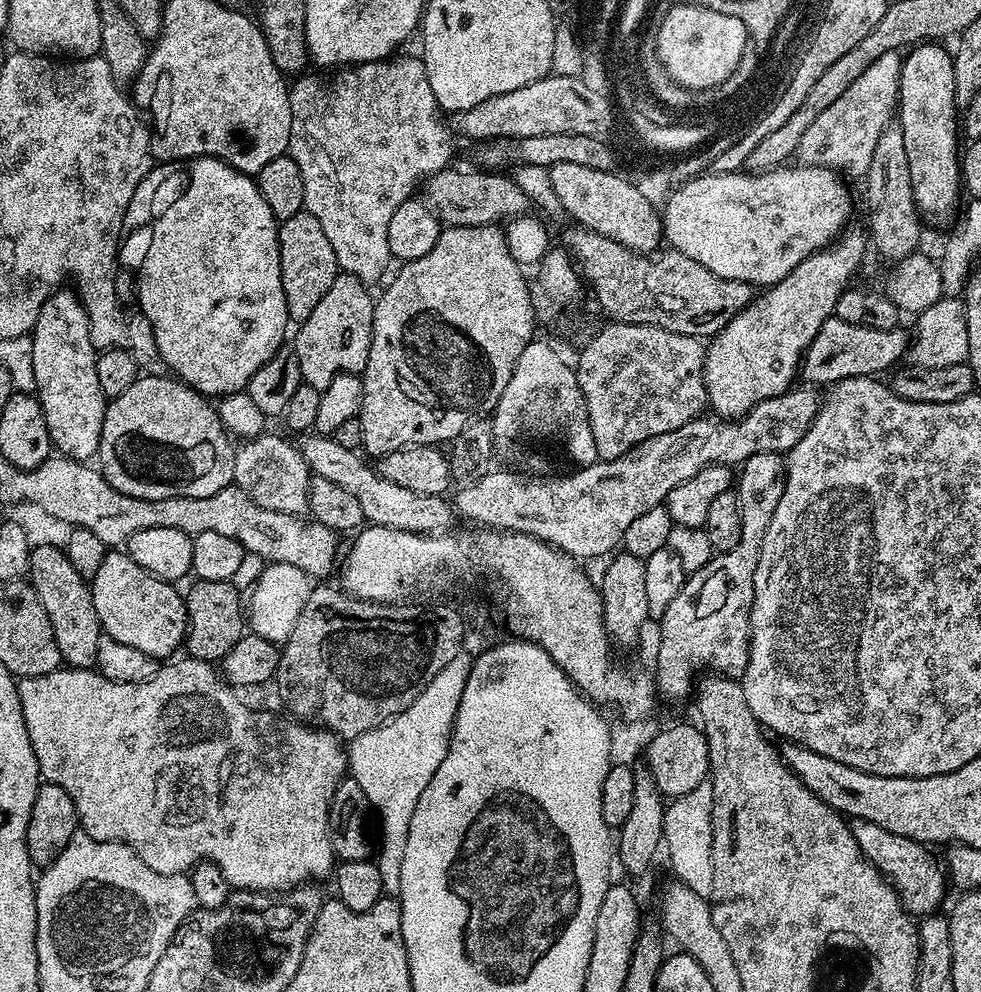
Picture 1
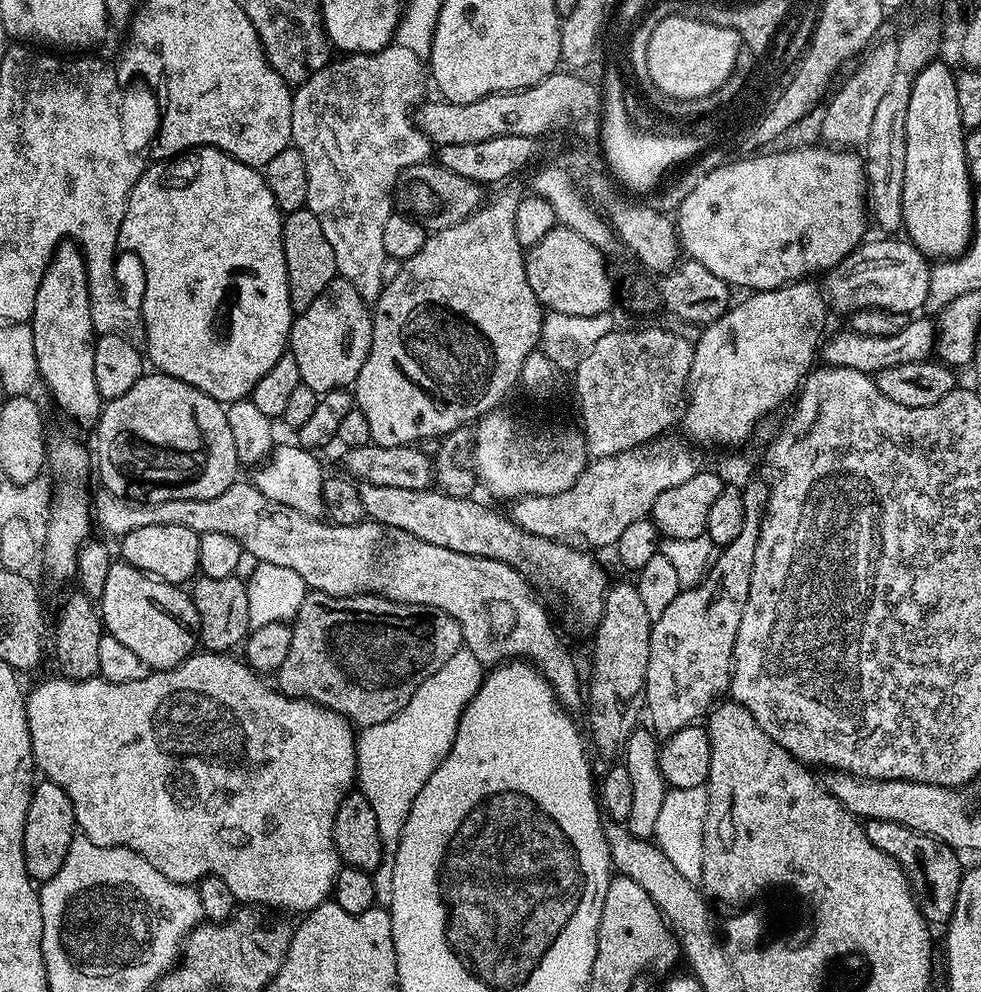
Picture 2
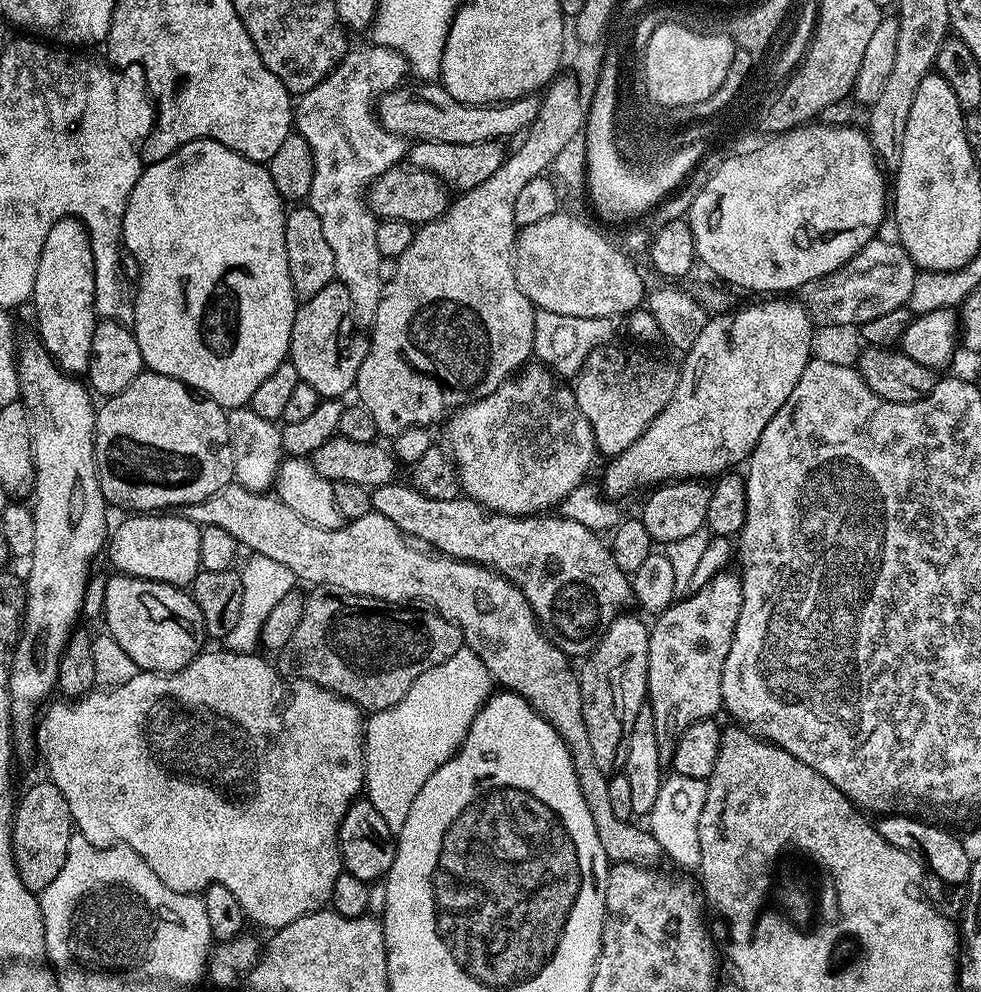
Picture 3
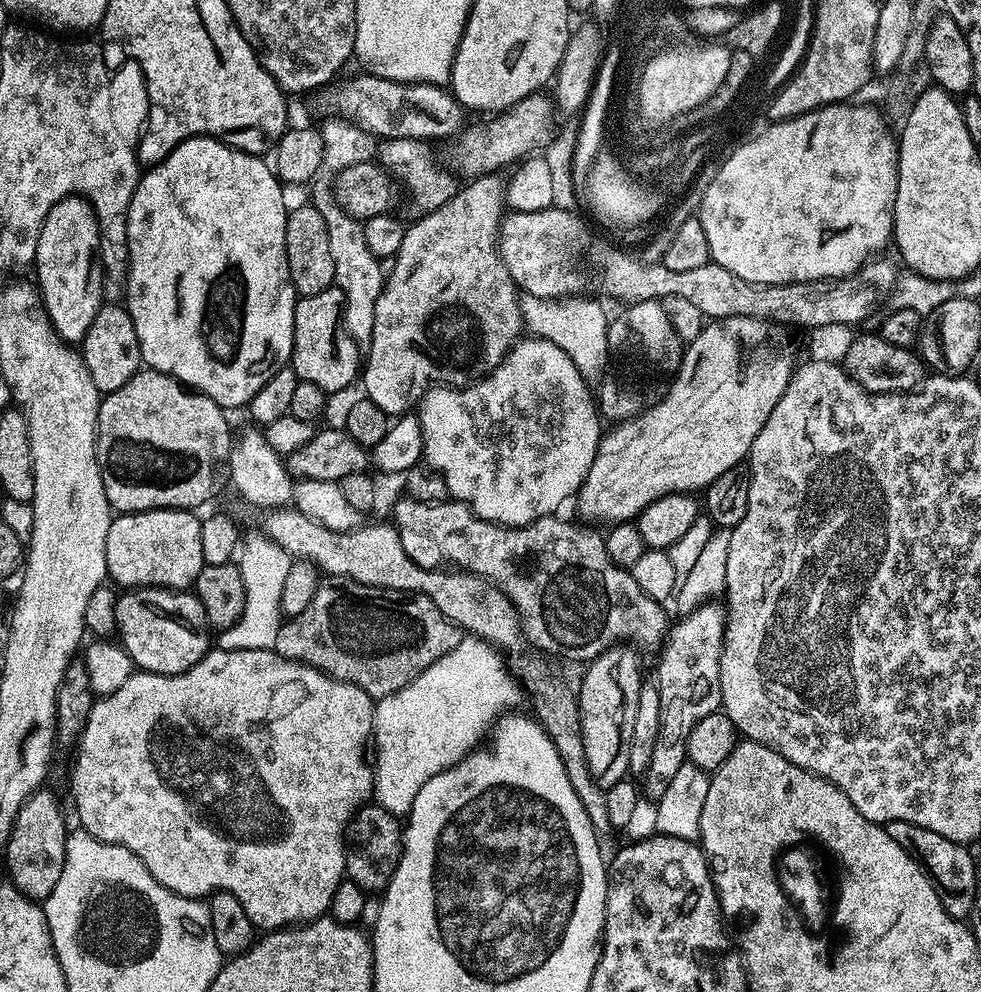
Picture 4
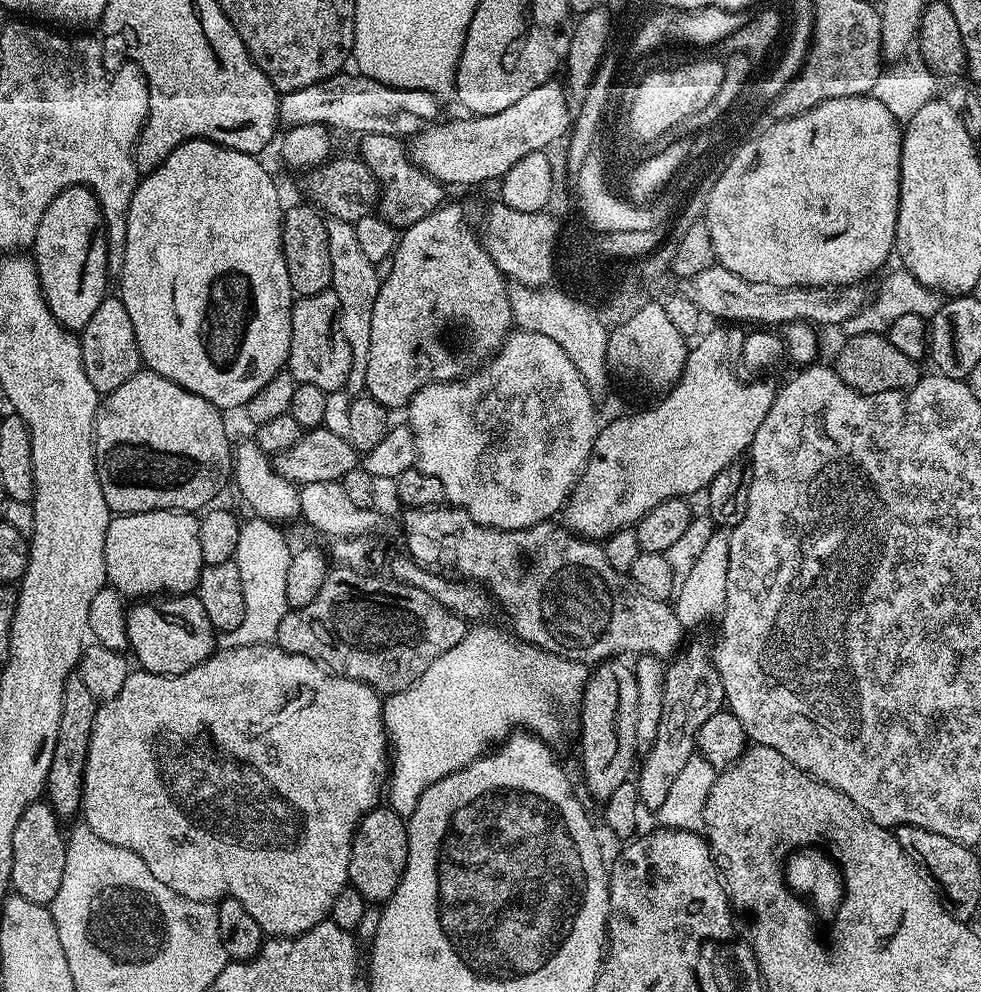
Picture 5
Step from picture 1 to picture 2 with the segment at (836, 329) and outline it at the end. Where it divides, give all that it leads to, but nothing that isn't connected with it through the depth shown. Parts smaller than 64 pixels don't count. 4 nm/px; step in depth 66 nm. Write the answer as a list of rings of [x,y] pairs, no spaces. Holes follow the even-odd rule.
[[[924,314],[917,315],[909,319],[908,324],[902,326],[902,330],[898,330],[898,334],[890,334],[886,338],[866,338],[851,330],[836,332],[832,337],[829,335],[822,344],[823,363],[829,368],[849,368],[875,374],[890,366],[902,366],[906,362],[927,360],[933,355],[936,347],[936,326],[931,319],[928,321],[927,318],[929,319]]]

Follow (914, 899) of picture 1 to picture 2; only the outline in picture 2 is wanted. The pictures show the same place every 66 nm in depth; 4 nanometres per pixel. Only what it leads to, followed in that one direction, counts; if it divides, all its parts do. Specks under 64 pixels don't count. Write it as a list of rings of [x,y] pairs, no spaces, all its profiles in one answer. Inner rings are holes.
[[[869,820],[864,824],[864,833],[878,850],[882,850],[882,854],[890,854],[890,858],[900,863],[904,875],[912,885],[913,893],[920,905],[920,913],[924,915],[929,925],[947,925],[948,919],[954,914],[962,875],[960,860],[956,857],[959,856],[957,849],[935,840],[932,836],[910,830],[898,822]]]

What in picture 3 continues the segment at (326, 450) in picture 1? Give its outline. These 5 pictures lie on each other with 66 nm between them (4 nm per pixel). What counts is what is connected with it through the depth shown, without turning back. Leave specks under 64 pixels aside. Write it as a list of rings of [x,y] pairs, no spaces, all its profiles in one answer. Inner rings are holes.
[[[400,483],[383,484],[371,489],[372,511],[390,518],[390,522],[394,522],[394,526],[398,526],[398,530],[405,536],[433,544],[428,546],[437,553],[493,568],[498,574],[514,582],[514,586],[518,586],[522,594],[526,594],[526,602],[530,602],[545,636],[569,658],[583,658],[596,649],[602,630],[608,628],[610,622],[614,622],[614,618],[627,609],[624,607],[628,600],[630,604],[633,599],[629,573],[618,570],[618,562],[614,562],[611,547],[605,541],[603,544],[600,541],[603,539],[597,533],[591,532],[580,522],[565,520],[554,514],[503,516],[500,512],[488,511],[475,500],[426,498],[416,488]]]

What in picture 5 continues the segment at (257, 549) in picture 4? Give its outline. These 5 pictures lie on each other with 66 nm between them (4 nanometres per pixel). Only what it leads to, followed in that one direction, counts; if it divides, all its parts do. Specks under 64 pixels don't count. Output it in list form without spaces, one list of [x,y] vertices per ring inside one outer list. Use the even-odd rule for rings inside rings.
[[[248,518],[240,525],[238,550],[234,557],[238,575],[242,577],[242,598],[246,598],[246,610],[242,622],[234,630],[219,633],[220,648],[237,648],[255,644],[273,643],[278,634],[278,622],[289,612],[286,602],[286,576],[290,571],[293,549],[288,548],[273,521]]]

